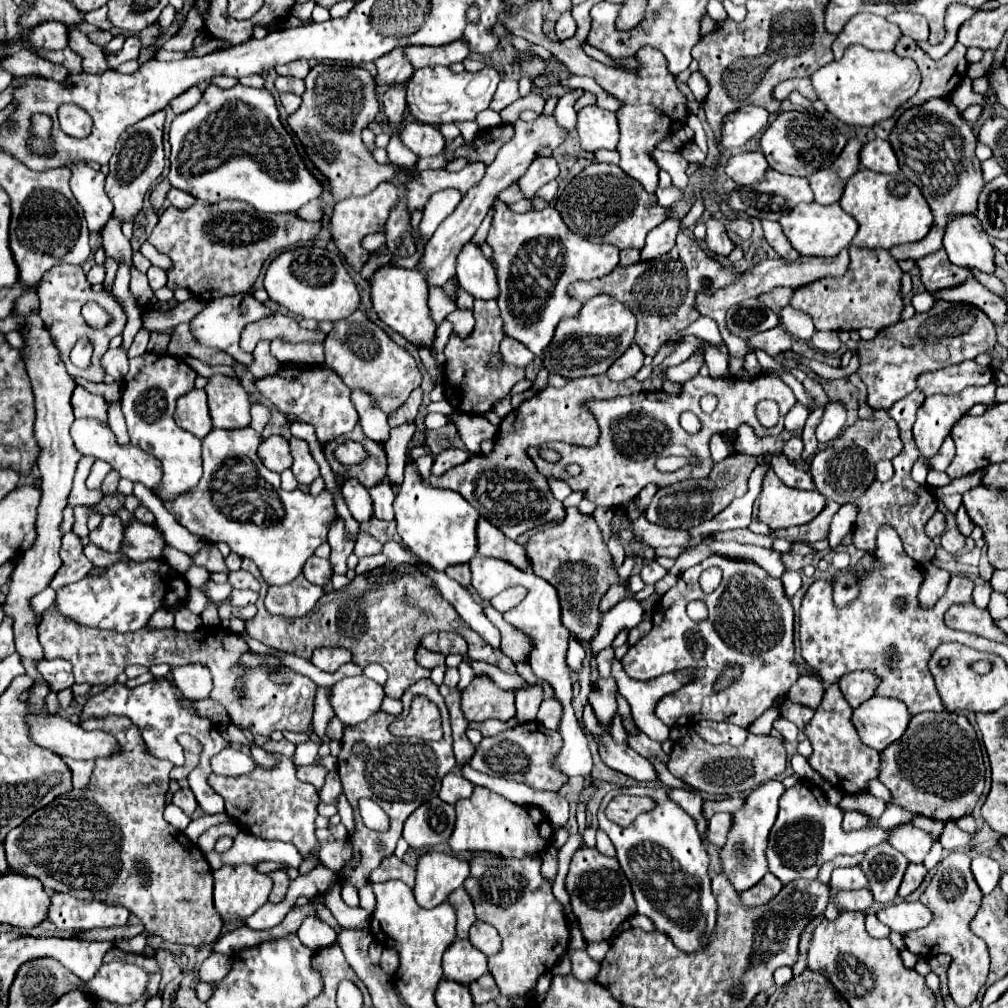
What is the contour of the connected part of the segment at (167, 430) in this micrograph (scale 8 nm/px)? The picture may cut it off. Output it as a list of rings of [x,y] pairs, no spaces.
[[[142,353],[130,359],[130,371],[124,377],[122,411],[126,415],[130,441],[162,463],[162,481],[152,491],[160,501],[174,501],[194,489],[202,477],[200,439],[174,423],[176,401],[194,389],[194,379],[196,371],[184,359],[156,353]]]

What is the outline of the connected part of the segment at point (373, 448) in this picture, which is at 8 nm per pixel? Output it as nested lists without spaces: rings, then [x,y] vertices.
[[[356,425],[356,429],[352,433],[346,435],[346,439],[352,439],[352,441],[360,441],[368,453],[370,453],[370,459],[364,463],[364,465],[358,465],[358,467],[352,467],[344,473],[348,473],[344,479],[358,479],[366,489],[374,487],[374,485],[380,485],[384,475],[386,475],[386,453],[384,453],[384,445],[376,443],[376,441],[368,441],[368,437],[364,437],[364,431],[360,429],[360,425]]]

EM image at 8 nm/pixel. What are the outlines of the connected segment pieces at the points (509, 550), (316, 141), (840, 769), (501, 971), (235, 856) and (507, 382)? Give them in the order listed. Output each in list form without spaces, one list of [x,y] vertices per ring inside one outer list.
[[[480,517],[476,523],[476,541],[478,541],[478,553],[480,555],[508,561],[508,563],[512,563],[524,571],[530,569],[524,547],[518,545],[516,541],[510,541],[500,529],[496,529],[484,517]]]
[[[318,63],[316,67],[310,69],[310,73],[306,77],[306,91],[302,93],[302,105],[298,107],[296,113],[292,113],[288,117],[290,129],[300,139],[300,143],[302,143],[308,159],[314,163],[314,167],[326,177],[326,181],[330,185],[330,193],[336,203],[344,201],[352,195],[354,197],[368,195],[376,189],[378,183],[394,181],[396,173],[402,171],[396,165],[378,165],[362,141],[362,129],[374,121],[378,109],[380,109],[380,105],[376,99],[376,81],[370,71],[352,67],[352,65],[340,65],[340,63]]]
[[[834,683],[826,689],[820,709],[816,709],[814,719],[806,725],[804,731],[814,747],[814,753],[808,759],[810,767],[818,771],[830,785],[848,795],[864,793],[868,789],[868,783],[880,775],[880,753],[860,741],[858,731],[852,723],[852,713],[854,709],[844,699],[840,687]]]
[[[474,857],[470,861],[470,877],[464,881],[474,905],[476,917],[494,925],[502,937],[502,949],[496,957],[488,959],[488,971],[492,973],[496,985],[502,995],[528,995],[538,977],[548,973],[556,961],[568,951],[568,921],[564,917],[562,905],[552,895],[552,885],[540,875],[540,859],[524,857],[524,859],[502,859],[502,857]]]
[[[240,831],[234,837],[234,845],[226,853],[210,851],[206,853],[206,861],[210,863],[212,869],[218,869],[220,865],[240,865],[240,863],[258,865],[262,861],[278,861],[290,867],[298,867],[302,863],[302,857],[294,845],[280,841],[264,841],[262,837]]]
[[[474,301],[474,317],[476,317],[476,325],[472,329],[472,333],[468,337],[460,337],[458,333],[452,333],[446,347],[444,347],[444,355],[448,359],[448,379],[452,385],[456,385],[460,389],[460,393],[464,395],[464,399],[472,399],[470,405],[460,407],[464,413],[470,415],[484,415],[488,411],[494,409],[496,401],[500,401],[504,395],[510,393],[510,389],[526,377],[526,371],[522,367],[516,365],[490,365],[488,359],[492,355],[502,357],[498,347],[502,341],[502,331],[504,331],[504,321],[500,317],[500,309],[496,305],[496,301]]]

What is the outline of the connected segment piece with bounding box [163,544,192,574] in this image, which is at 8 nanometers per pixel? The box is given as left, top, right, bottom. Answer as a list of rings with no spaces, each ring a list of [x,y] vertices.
[[[166,544],[163,550],[164,559],[168,561],[168,564],[178,571],[178,573],[184,574],[190,565],[192,565],[191,557],[181,552],[170,545]]]

